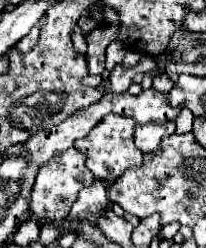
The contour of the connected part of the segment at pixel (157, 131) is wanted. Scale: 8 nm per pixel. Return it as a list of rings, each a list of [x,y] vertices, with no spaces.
[[[174,121],[164,123],[164,125],[158,125],[158,123],[136,125],[136,135],[134,135],[136,147],[142,153],[152,153],[160,145],[160,139],[166,137],[168,133],[172,133],[172,131],[174,131]]]

